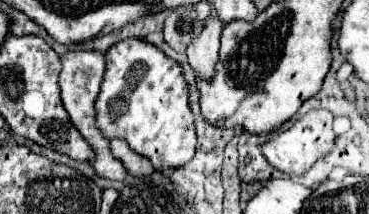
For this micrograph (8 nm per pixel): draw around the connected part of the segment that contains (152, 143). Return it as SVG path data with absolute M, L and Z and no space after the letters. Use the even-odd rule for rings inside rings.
M125 38L107 50L105 74L101 82L101 92L95 102L95 110L97 110L97 128L107 138L125 140L131 150L149 158L151 164L159 170L183 166L195 154L197 138L195 138L193 114L187 102L187 86L181 74L181 66L169 56L165 56L157 46L141 38Z

